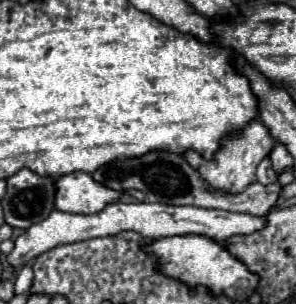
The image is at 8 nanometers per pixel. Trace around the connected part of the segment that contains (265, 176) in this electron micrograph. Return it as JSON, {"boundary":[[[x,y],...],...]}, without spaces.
{"boundary":[[[263,158],[261,164],[257,166],[257,180],[259,180],[261,184],[265,184],[265,186],[267,186],[267,184],[273,184],[273,182],[277,180],[277,172],[273,170],[269,158]]]}

